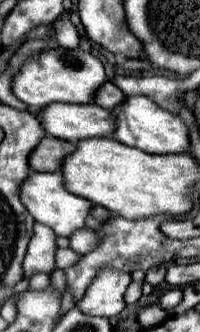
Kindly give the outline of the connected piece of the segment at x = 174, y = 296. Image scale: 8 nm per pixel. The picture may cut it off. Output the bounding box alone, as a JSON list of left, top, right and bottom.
[159,288,183,308]

